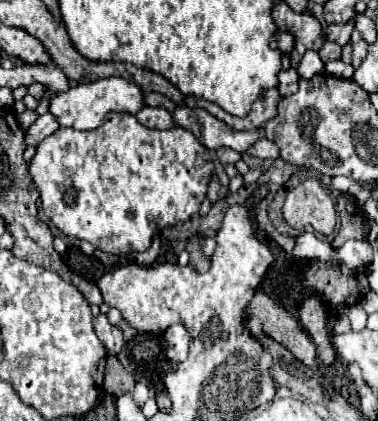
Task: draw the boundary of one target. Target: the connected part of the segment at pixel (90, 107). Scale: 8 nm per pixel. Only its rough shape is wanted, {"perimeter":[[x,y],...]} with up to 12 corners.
{"perimeter":[[120,76],[50,102],[60,126],[94,130],[108,112],[138,114],[144,92]]}

